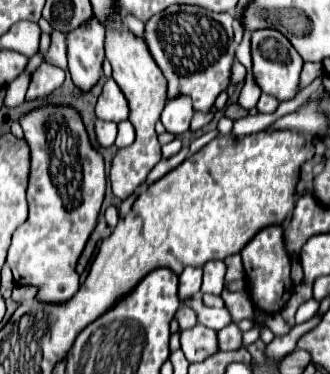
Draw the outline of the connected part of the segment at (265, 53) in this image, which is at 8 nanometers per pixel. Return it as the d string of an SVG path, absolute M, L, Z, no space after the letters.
M272 28L252 32L252 62L254 62L252 66L254 78L256 78L256 84L262 88L262 92L282 100L292 100L300 92L302 58L282 32Z

